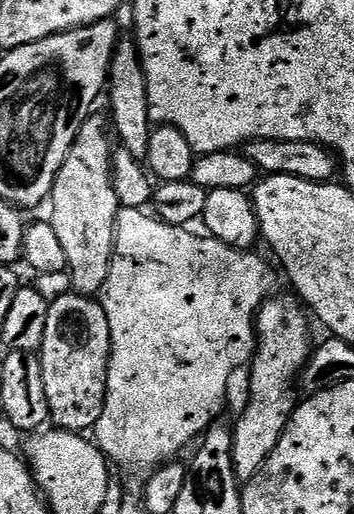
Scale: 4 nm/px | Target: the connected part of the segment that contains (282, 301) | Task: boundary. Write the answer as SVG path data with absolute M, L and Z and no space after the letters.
M273 295L260 306L260 312L255 319L256 327L256 351L252 354L250 370L252 374L248 377L248 406L244 414L237 419L232 429L233 437L233 469L236 472L236 479L240 483L247 483L251 477L266 463L266 459L278 447L278 439L282 439L284 429L288 425L288 419L292 416L292 410L297 404L298 396L292 390L292 380L299 378L304 372L304 366L314 349L314 340L308 334L308 321L310 317L302 308L299 300L291 296L279 297Z

